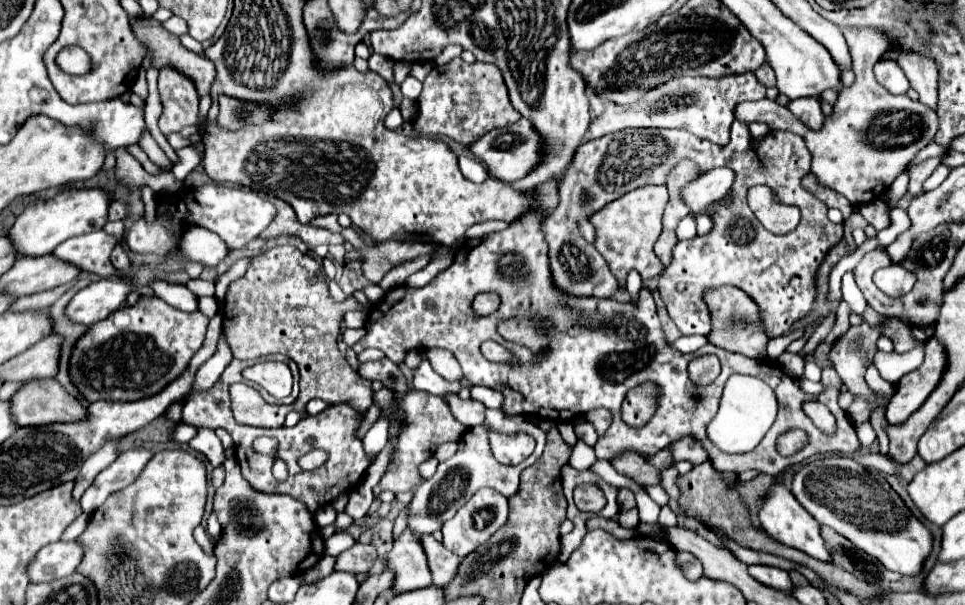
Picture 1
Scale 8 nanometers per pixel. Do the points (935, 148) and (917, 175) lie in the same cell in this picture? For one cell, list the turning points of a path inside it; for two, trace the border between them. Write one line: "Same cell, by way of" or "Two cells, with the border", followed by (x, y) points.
Two cells, with the border (910, 164), (920, 163), (921, 161), (924, 161), (928, 158), (941, 158)

